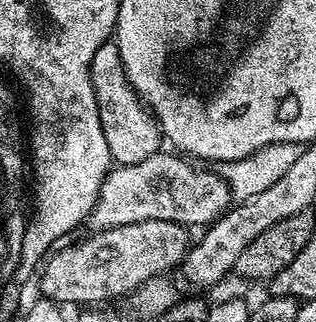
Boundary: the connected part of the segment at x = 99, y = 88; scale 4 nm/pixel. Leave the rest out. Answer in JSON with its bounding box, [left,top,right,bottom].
[91,41,164,166]

